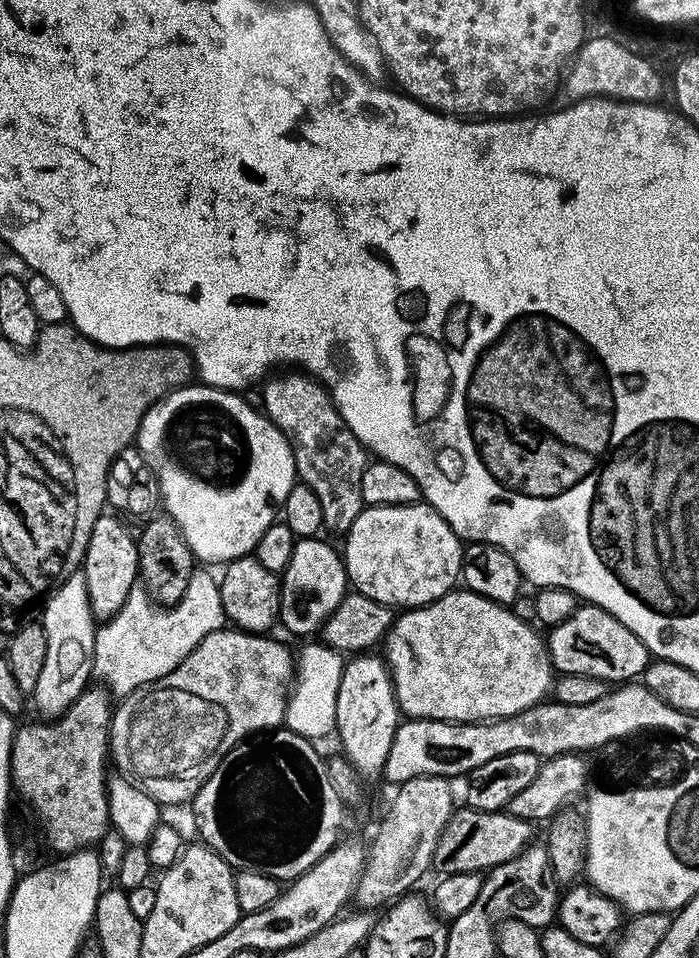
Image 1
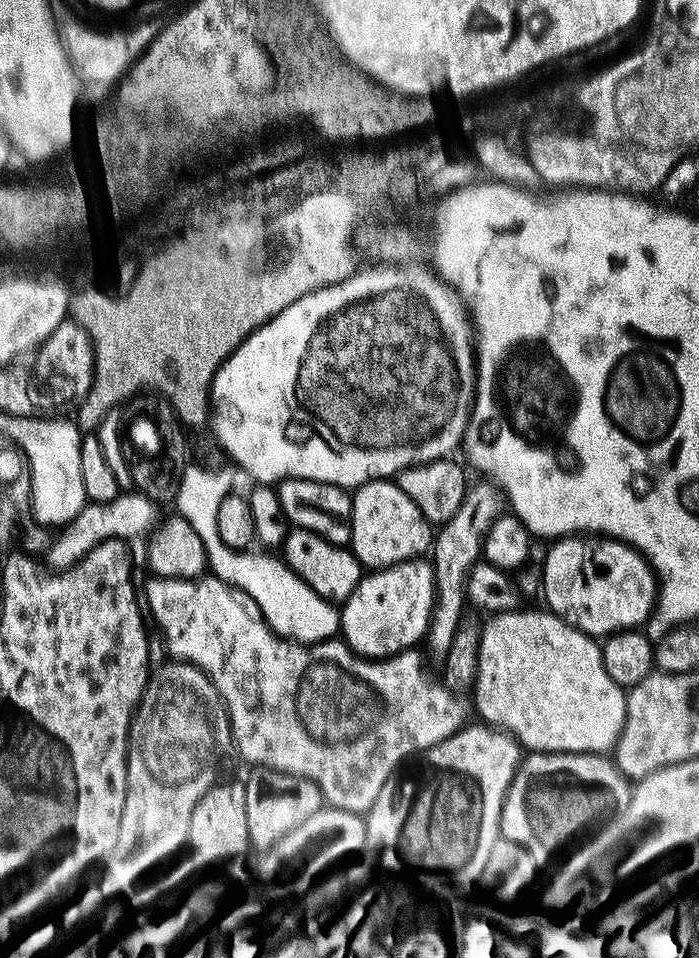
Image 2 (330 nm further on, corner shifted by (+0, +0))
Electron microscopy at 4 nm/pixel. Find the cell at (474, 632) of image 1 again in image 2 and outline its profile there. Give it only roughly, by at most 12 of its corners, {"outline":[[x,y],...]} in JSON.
{"outline":[[547,610],[483,621],[477,717],[532,752],[607,753],[625,689]]}

